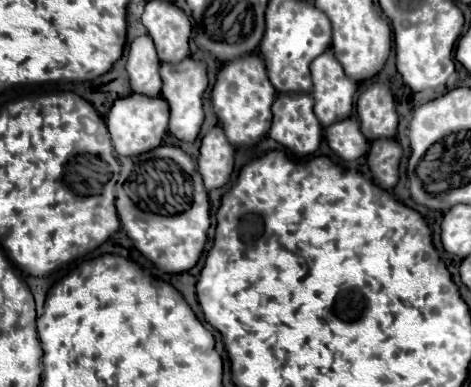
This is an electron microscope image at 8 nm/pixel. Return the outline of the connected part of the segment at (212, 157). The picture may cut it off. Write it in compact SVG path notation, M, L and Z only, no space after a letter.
M213 127L201 141L201 153L197 157L197 169L203 177L205 189L213 191L225 187L231 181L235 149L227 141L223 129Z

